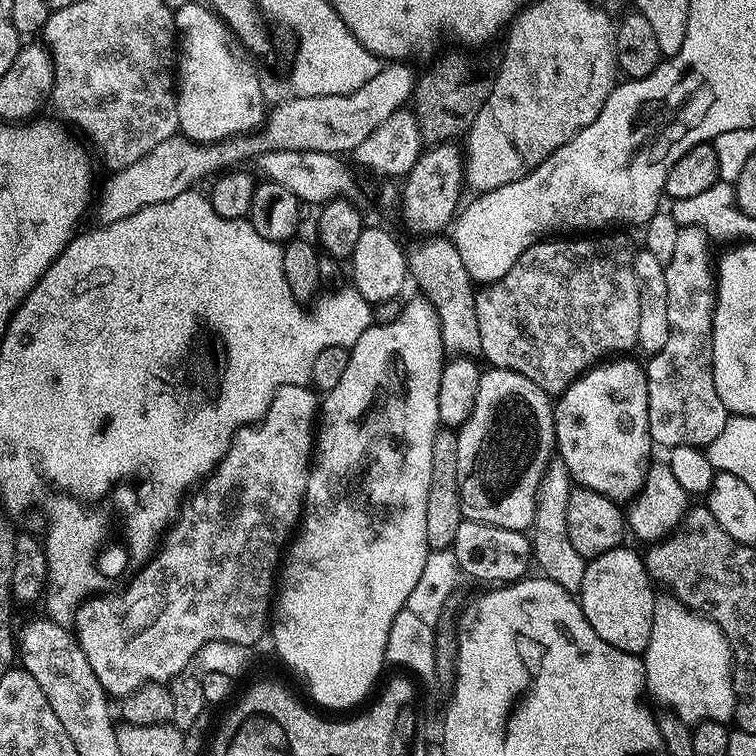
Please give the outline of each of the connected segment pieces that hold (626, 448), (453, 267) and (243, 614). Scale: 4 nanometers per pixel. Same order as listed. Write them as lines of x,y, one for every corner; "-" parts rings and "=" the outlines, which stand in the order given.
616,358
611,362
601,363
595,368
589,368
579,380
575,380
573,384
564,392
560,393
554,404
554,415
556,417
556,443
558,445
558,456
564,465
568,468
568,474
579,487
589,488
598,494
602,494
606,498
617,502
628,502
638,495
640,487
644,484
644,479
650,467
650,459
648,455
654,451
652,443
652,435
648,429
648,374
643,363
635,364
634,361
628,360
632,358
=
428,238
421,248
407,257
411,279
421,288
423,295
434,306
440,319
444,351
449,357
476,358
481,355
482,338
478,338
478,314
476,313
477,285
462,262
455,244
448,238
=
287,384
279,388
261,420
237,432
236,439
221,458
220,465
187,497
186,503
181,507
180,515
168,528
162,543
155,549
151,559
141,567
145,568
125,586
124,593
110,598
106,597
106,594
96,594
79,607
74,621
75,637
109,697
125,698
147,681
168,682
173,677
181,675
189,667
199,648
210,640
226,640
241,646
251,646
250,644
259,642
263,632
265,635
270,624
270,609
274,604
274,585
278,580
278,569
281,567
286,545
294,529
299,525
304,511
310,461
314,455
314,425
318,420
318,396
316,400
315,395
317,396
317,393
311,387
303,384

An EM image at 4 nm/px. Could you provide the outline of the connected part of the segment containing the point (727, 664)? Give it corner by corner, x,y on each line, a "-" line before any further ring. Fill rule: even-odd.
672,594
661,595
654,602
654,626
650,642
642,654
644,682
649,693
662,700
677,717
695,726
701,720
728,722
736,715
736,695
732,685
732,652
724,631
707,616
692,611

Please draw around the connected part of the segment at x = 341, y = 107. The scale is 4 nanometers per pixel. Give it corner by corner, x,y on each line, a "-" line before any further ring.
388,62
381,67
380,72
374,78
370,78
370,82
366,82
366,86
362,86
358,90
354,90
350,94
346,94
345,96
339,96
338,94
330,94
329,96
298,96
295,94
289,95
289,100
284,100
280,105
277,106
276,109
269,111
267,113
266,119
263,121
262,127
259,130
252,130
247,134
239,134
235,136
229,136
223,140
217,140
211,143
197,143
195,140
189,140
187,136
183,134
177,134
175,136
171,136
170,138
166,138
166,142
158,142
158,146
154,146
154,150
150,154
146,154
143,158
141,158
138,162
134,162
130,166
126,166
125,168
113,171
111,173
112,177
109,178
108,181
104,184
104,190
99,191
98,194
98,204
100,200
100,216
101,221
104,224
113,224
114,222
118,222
122,218
126,218
130,214
134,214
138,210
142,210
146,206
154,206
158,202
170,202
170,198
178,198
178,194
182,194
183,192
189,191
193,186
199,185
196,184
199,182
203,176
211,177
213,174
219,173
221,170
231,169
233,166
239,165
236,164
239,160
248,160
251,158
259,158
263,155
264,152
272,152
272,151
324,151
331,152
337,154
345,154
344,152
348,152
348,154
355,153
356,147
360,145
362,142
366,140
382,124
382,122
386,122
386,118
390,118
390,114
394,114
395,112
401,111
409,103
412,90
414,87
414,75
412,76
412,72
408,69
409,65
404,62

